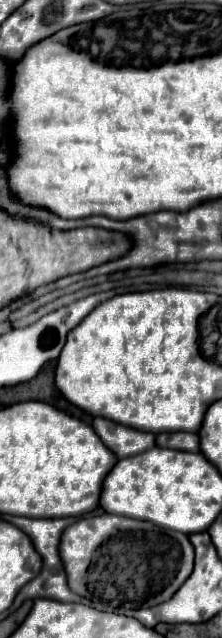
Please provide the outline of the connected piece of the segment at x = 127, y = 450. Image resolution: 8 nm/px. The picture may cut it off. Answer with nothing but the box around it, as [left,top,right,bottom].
[93,418,155,456]

